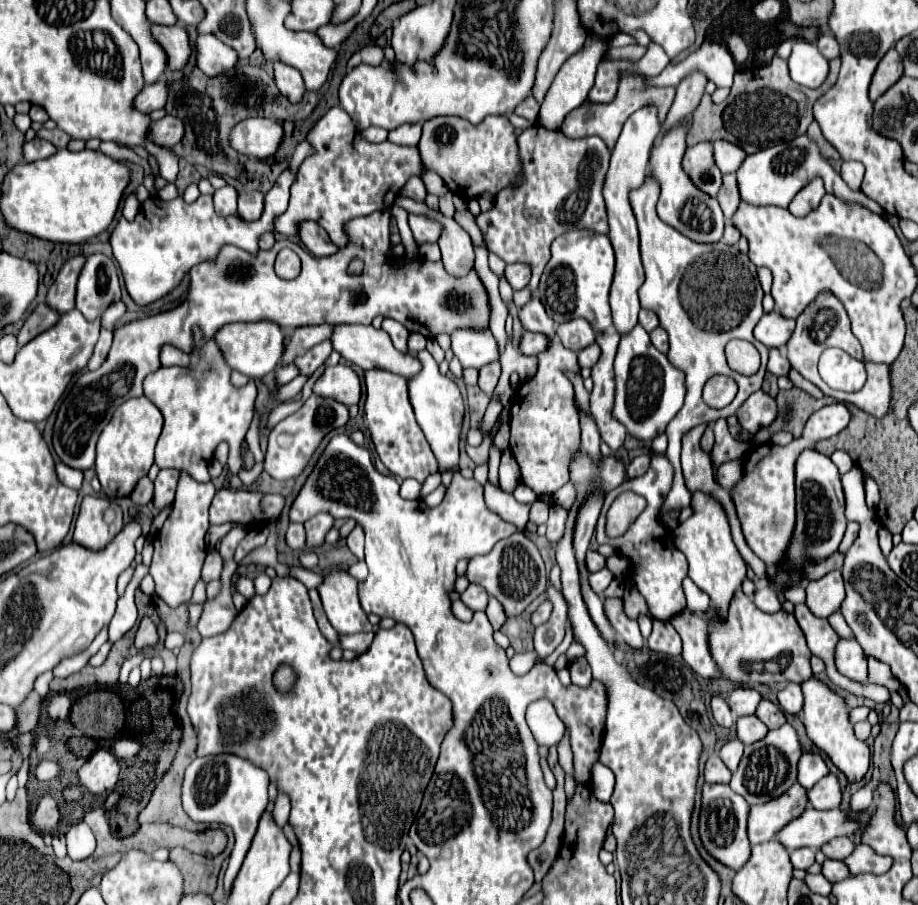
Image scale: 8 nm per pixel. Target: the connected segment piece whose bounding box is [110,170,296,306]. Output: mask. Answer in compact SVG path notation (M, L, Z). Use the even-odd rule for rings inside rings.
M284 170L272 190L266 194L266 204L262 218L256 222L246 222L238 216L220 218L212 208L212 196L200 196L196 202L186 204L182 198L164 202L158 196L148 198L136 216L134 222L120 218L116 230L112 232L110 244L114 250L114 258L120 264L124 284L128 294L138 306L148 306L166 294L170 294L192 266L200 262L214 262L220 254L220 248L226 244L234 244L248 254L258 254L258 240L266 232L274 232L274 222L278 214L284 214L290 200L290 186L294 182L290 170Z

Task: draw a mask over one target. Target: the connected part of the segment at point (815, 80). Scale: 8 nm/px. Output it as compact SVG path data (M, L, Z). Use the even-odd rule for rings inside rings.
M798 40L788 58L790 76L794 82L806 88L820 88L828 76L828 60L816 50L816 44Z

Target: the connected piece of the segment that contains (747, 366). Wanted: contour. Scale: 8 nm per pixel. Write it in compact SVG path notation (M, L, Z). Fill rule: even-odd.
M730 340L726 344L726 360L728 366L738 374L754 374L760 368L760 354L758 350L744 340Z

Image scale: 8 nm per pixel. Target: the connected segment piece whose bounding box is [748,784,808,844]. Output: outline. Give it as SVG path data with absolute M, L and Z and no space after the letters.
M794 784L786 794L766 802L762 806L750 806L748 838L752 844L762 844L772 838L792 820L796 820L808 808L808 792L800 784Z

